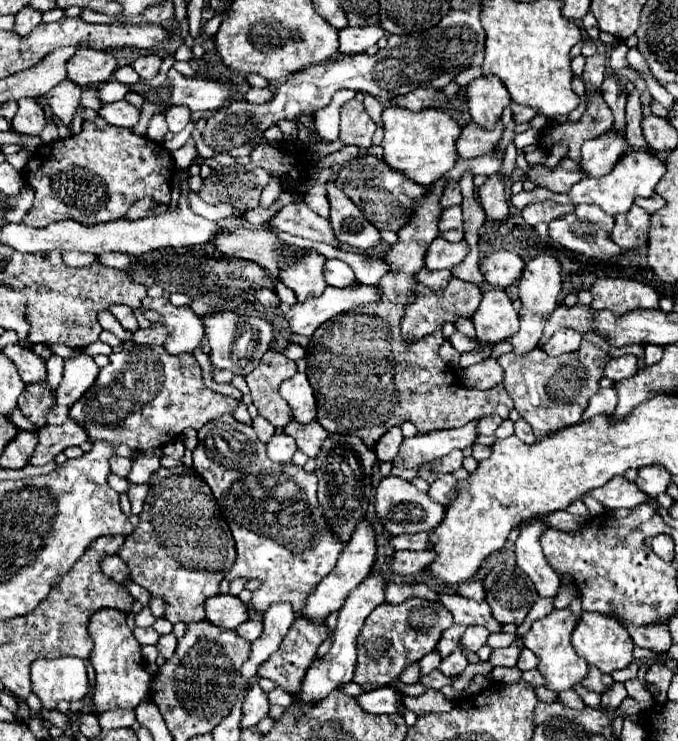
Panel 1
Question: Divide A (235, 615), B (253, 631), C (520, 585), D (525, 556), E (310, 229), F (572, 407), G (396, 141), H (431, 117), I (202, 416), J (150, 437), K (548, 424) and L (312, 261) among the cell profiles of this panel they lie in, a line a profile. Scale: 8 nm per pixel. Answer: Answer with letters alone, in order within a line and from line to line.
A
B
C
D
E
F K
G H
I J
L

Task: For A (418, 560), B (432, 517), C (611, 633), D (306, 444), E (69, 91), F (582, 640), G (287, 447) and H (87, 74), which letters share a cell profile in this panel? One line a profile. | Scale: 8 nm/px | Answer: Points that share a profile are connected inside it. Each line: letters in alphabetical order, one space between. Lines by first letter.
A
B
C F
D
E
G
H

